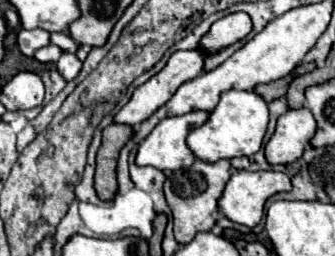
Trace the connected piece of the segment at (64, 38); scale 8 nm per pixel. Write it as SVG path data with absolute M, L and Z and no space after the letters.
M53 32L51 34L51 42L55 46L59 46L63 52L71 52L71 54L75 54L77 48L79 48L79 44L73 42L73 38L69 34L57 34L57 32Z

